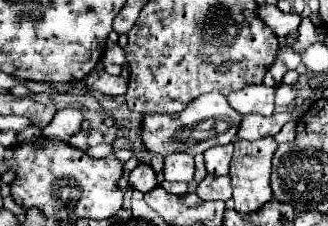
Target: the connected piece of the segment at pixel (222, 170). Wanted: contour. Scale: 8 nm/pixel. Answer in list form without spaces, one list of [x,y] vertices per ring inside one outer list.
[[[223,145],[223,147],[211,147],[203,153],[205,167],[209,175],[227,175],[229,173],[229,163],[233,157],[233,145]]]

